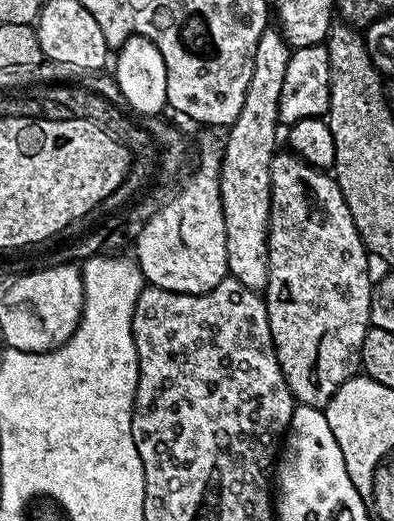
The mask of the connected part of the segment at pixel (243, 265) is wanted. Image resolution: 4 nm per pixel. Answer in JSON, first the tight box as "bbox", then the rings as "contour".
{"bbox":[219,26,292,293],"contour":[[[268,26],[257,42],[257,54],[253,54],[253,78],[249,78],[249,90],[245,90],[245,106],[241,114],[226,129],[227,141],[222,141],[223,168],[219,171],[221,206],[225,214],[225,250],[230,279],[249,286],[249,290],[262,293],[269,282],[269,222],[271,221],[271,163],[277,151],[275,135],[281,132],[279,103],[281,86],[285,86],[285,69],[289,66],[292,49],[285,42],[278,27]]]}

